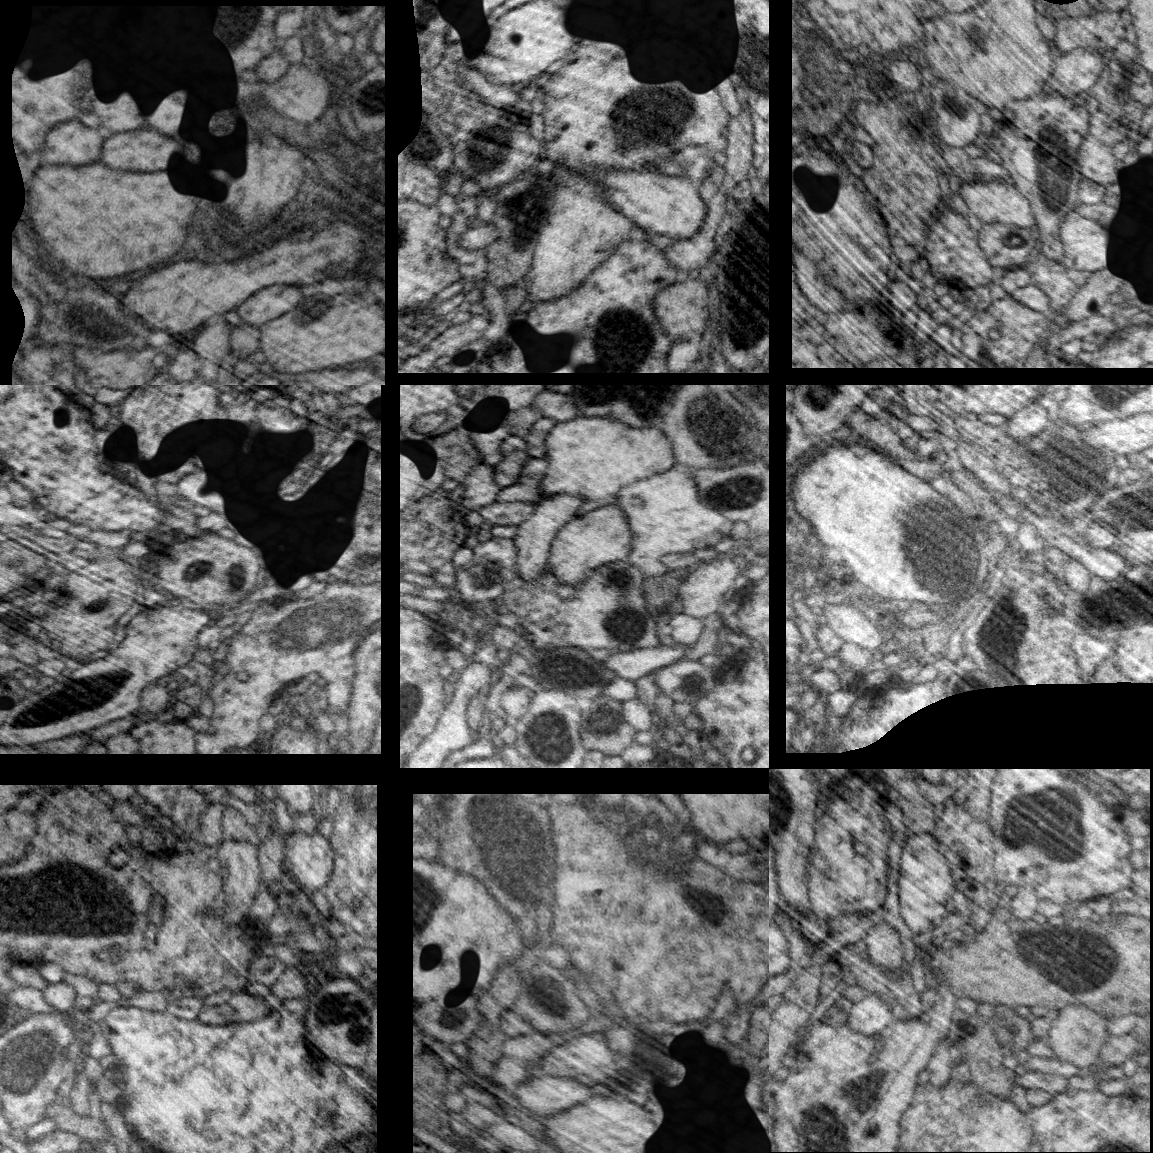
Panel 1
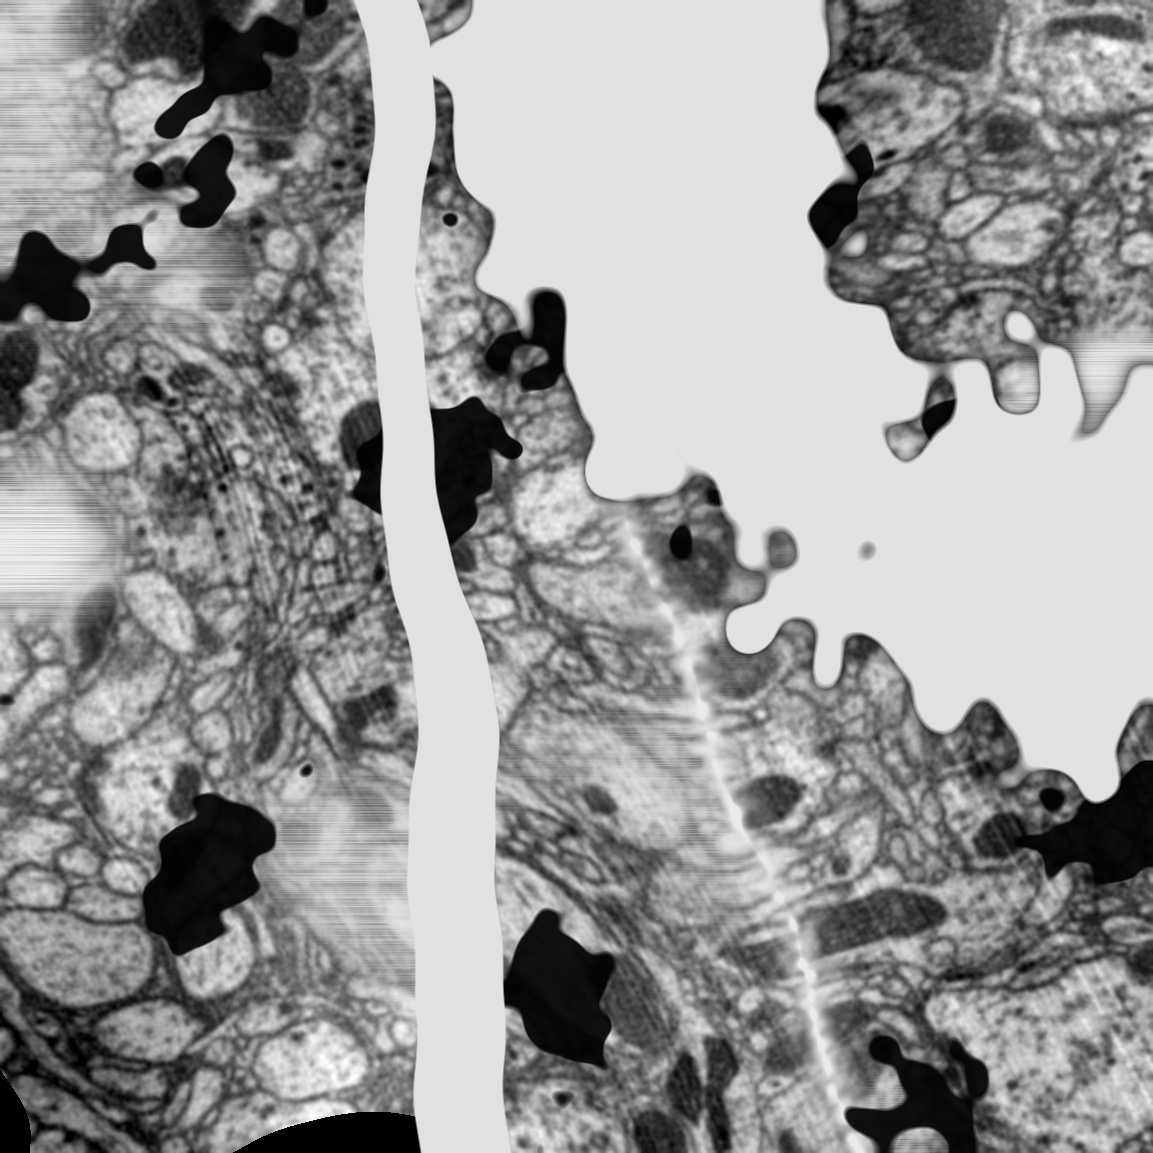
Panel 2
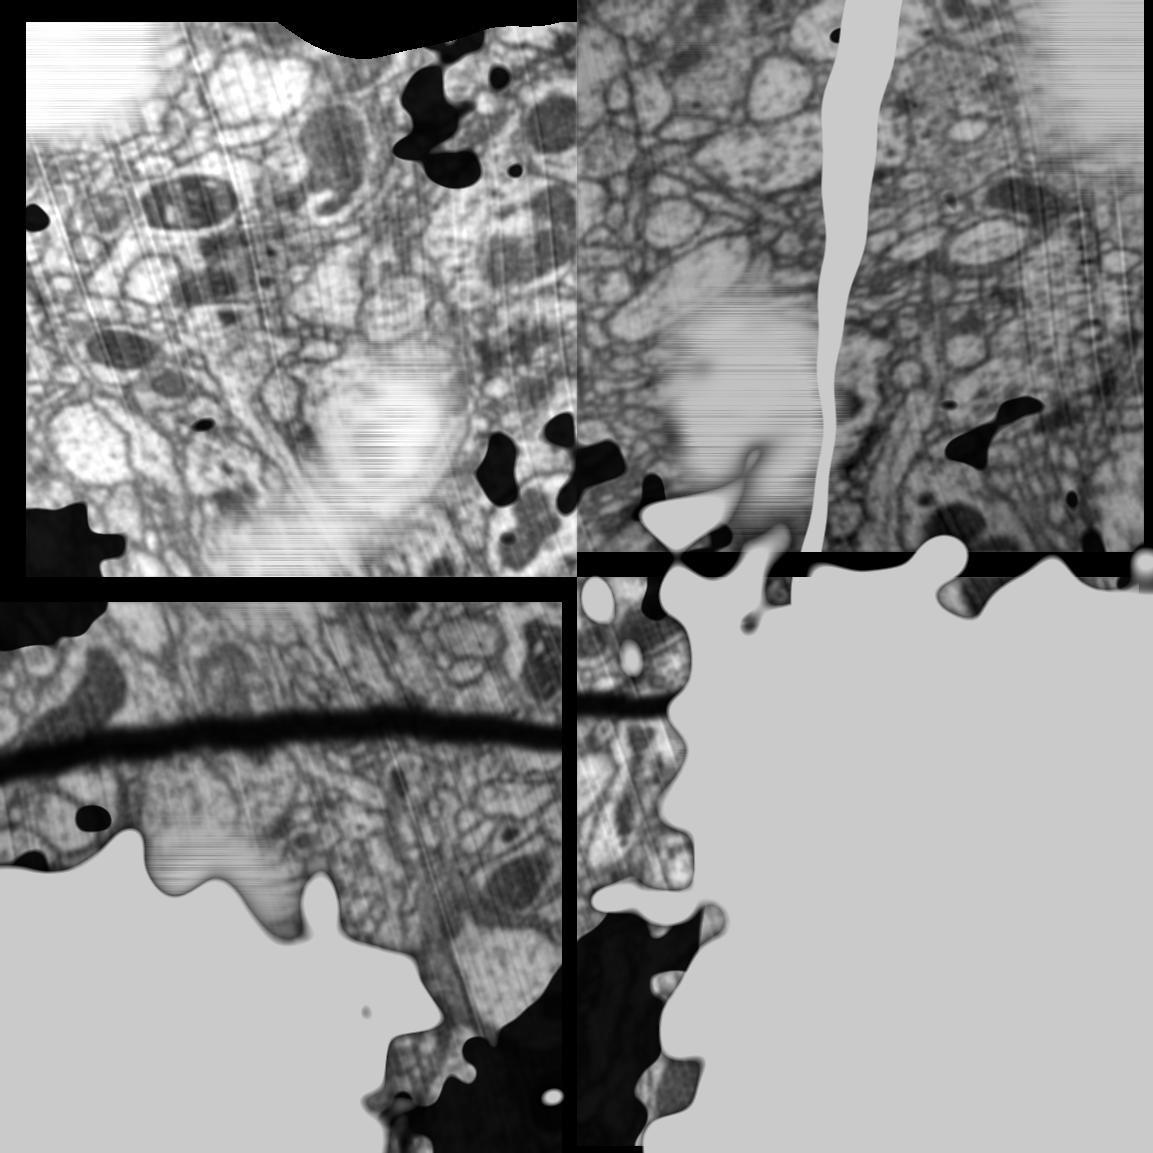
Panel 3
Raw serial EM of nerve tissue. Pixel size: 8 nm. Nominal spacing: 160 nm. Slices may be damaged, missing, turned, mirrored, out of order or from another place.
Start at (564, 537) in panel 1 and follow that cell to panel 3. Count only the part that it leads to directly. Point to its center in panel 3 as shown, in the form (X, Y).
(150, 281)

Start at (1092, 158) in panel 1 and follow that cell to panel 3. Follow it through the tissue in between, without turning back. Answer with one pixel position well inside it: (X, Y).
(653, 104)

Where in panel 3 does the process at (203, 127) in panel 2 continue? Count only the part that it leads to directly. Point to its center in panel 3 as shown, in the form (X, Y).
(249, 89)

